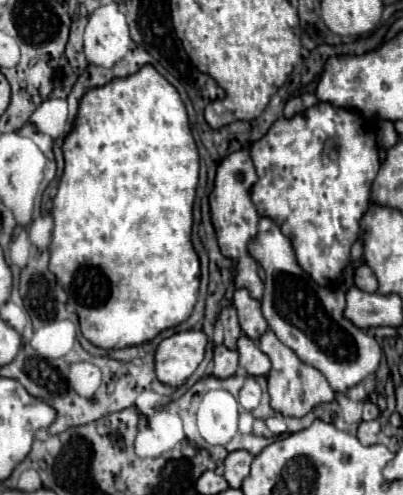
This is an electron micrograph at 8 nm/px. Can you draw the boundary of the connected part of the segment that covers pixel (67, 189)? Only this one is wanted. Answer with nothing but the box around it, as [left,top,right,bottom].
[49,65,199,349]

